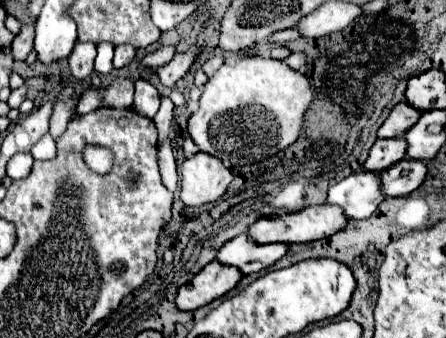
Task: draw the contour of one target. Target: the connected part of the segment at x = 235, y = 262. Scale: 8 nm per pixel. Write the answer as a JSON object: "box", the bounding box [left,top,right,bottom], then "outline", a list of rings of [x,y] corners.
{"box":[214,235,288,275],"outline":[[[238,235],[218,249],[214,261],[232,265],[242,271],[242,275],[250,275],[274,265],[286,253],[286,249],[288,247],[284,243],[256,245],[246,235]]]}

